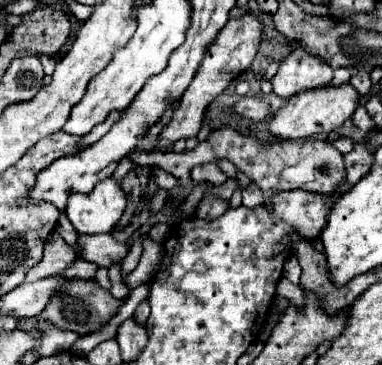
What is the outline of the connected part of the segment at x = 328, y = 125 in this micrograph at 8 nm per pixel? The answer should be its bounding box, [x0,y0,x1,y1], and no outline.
[269,84,359,140]

